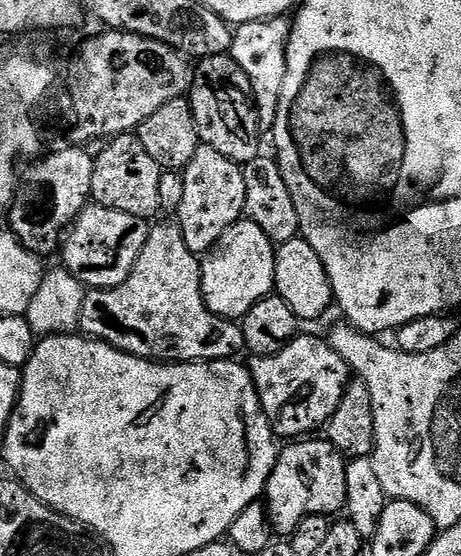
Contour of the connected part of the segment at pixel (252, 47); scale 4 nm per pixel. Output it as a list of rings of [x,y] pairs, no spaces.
[[[279,16],[273,20],[241,24],[235,29],[232,39],[231,57],[248,79],[250,95],[256,105],[256,116],[264,130],[275,129],[278,102],[282,86],[286,82],[286,58],[288,57],[288,39],[292,33],[292,20]]]

